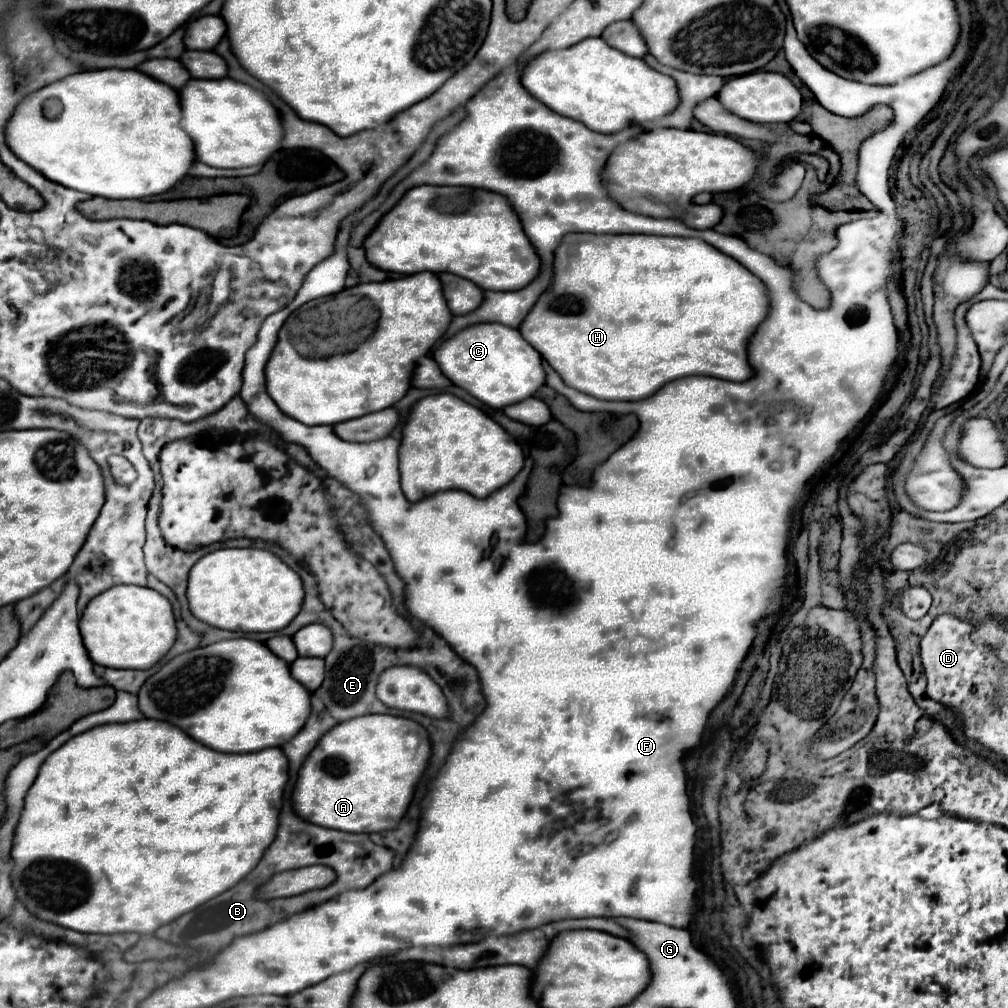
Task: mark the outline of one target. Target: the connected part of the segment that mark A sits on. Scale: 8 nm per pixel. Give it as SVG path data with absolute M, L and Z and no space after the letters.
M368 714L356 720L346 720L330 728L298 770L298 780L292 792L294 812L312 824L342 832L382 832L394 828L406 814L412 802L412 790L422 778L430 758L428 732L414 720L390 714Z

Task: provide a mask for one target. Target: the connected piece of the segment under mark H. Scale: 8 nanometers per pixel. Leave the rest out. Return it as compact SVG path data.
M572 234L564 236L560 240L560 246L554 252L554 276L552 276L552 288L548 286L536 304L532 306L532 312L524 318L524 324L518 326L520 334L524 340L528 340L540 354L542 358L558 372L558 376L564 380L566 386L576 388L584 394L590 394L600 400L642 400L650 394L654 394L658 388L662 388L666 382L682 378L682 376L692 376L692 374L704 374L704 376L714 376L722 380L732 380L732 382L744 382L752 376L752 368L748 364L746 356L746 346L748 338L756 330L756 326L766 318L768 312L768 290L766 286L752 274L748 272L742 264L736 264L730 256L718 252L704 240L696 238L674 238L674 236L648 236L648 234Z

